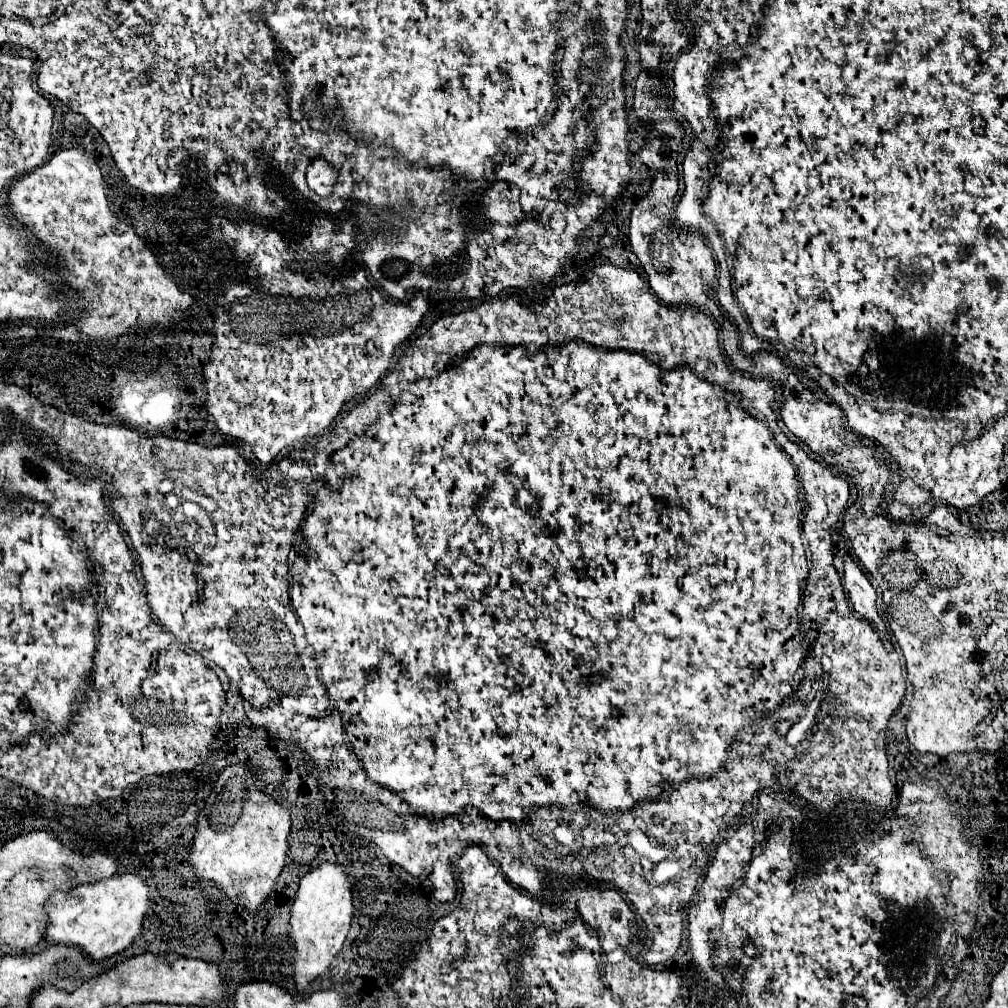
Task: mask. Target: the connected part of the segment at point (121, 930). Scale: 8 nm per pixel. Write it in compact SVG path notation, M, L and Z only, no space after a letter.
M121 874L117 878L105 878L95 884L81 884L67 892L53 892L45 904L47 928L45 928L43 940L49 944L57 942L57 944L65 944L65 946L79 946L87 952L87 956L91 960L103 962L105 958L113 958L131 946L135 936L141 932L143 926L141 920L145 918L147 910L149 910L149 888L135 874Z

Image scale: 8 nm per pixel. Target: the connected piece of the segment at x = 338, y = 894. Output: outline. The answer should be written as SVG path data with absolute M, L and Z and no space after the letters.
M321 864L319 868L301 878L289 916L289 926L291 926L289 938L293 940L295 946L293 980L299 994L303 994L309 982L321 976L331 966L333 958L341 952L341 946L349 932L351 918L353 918L351 886L341 866Z

